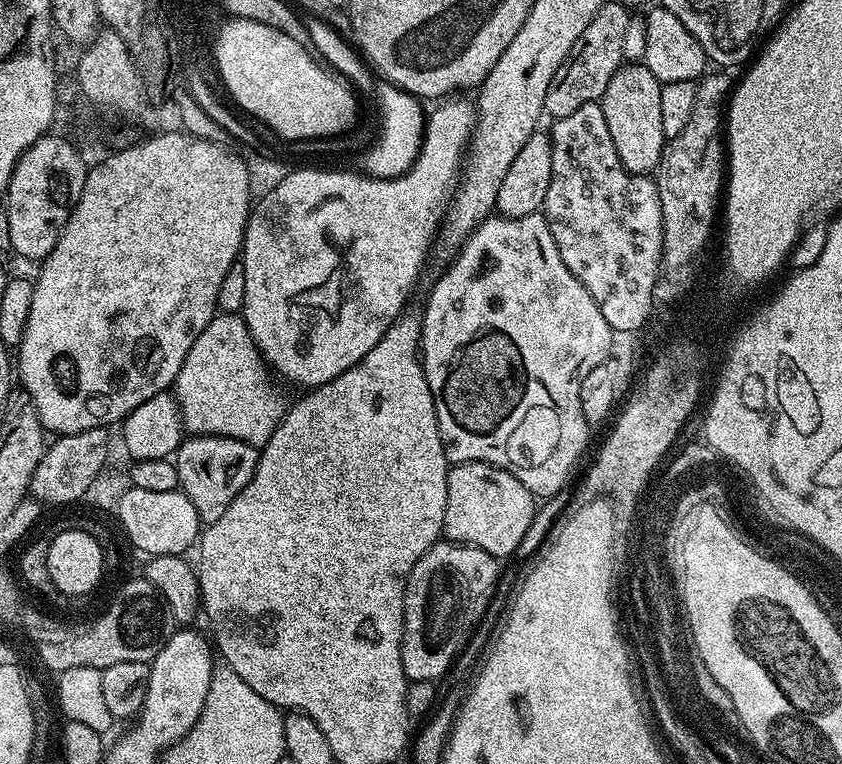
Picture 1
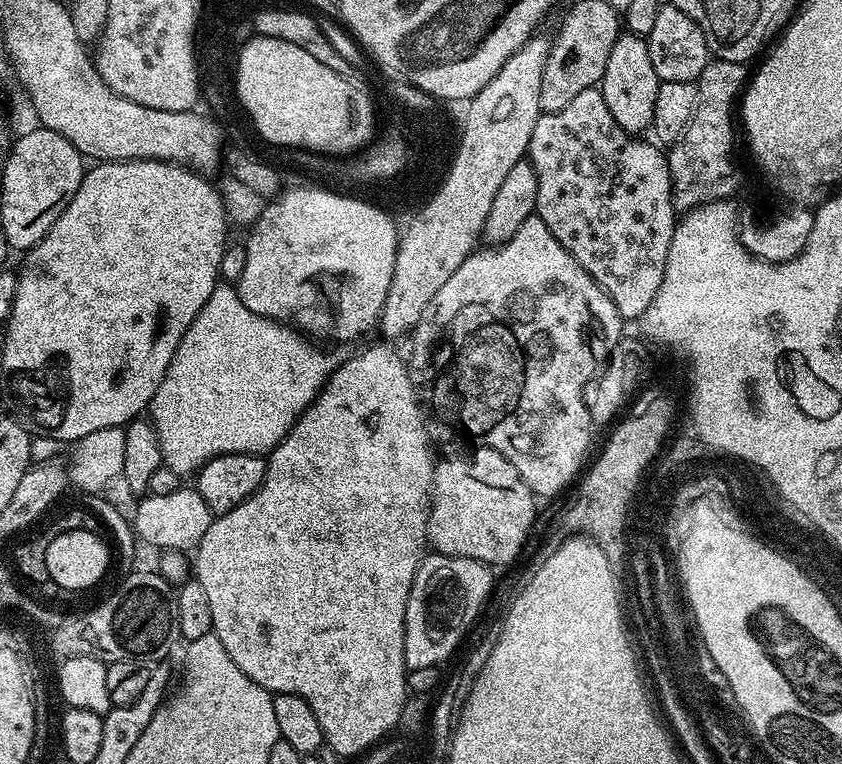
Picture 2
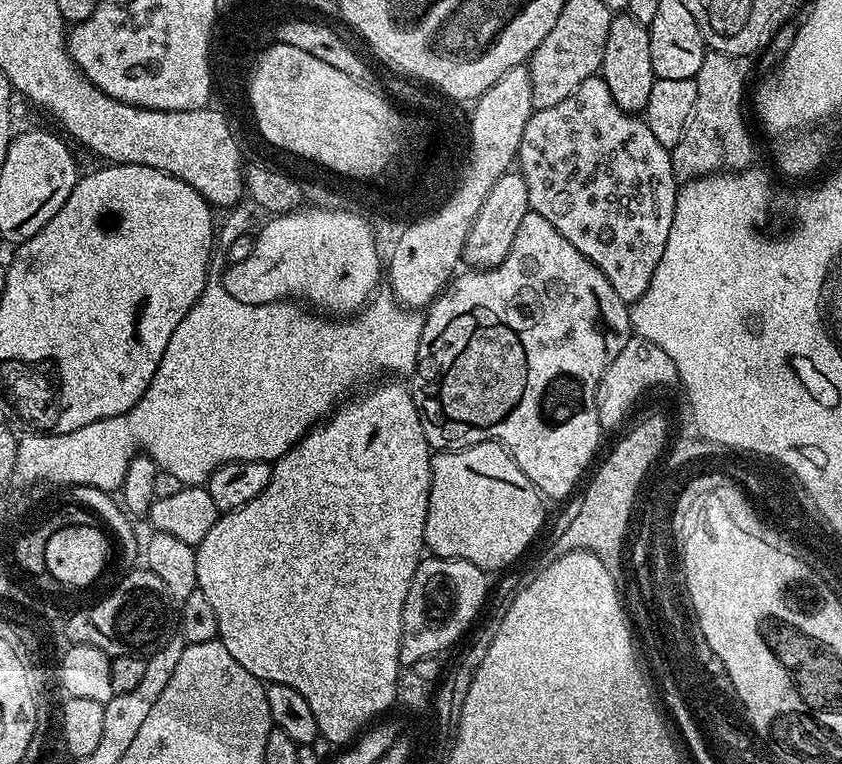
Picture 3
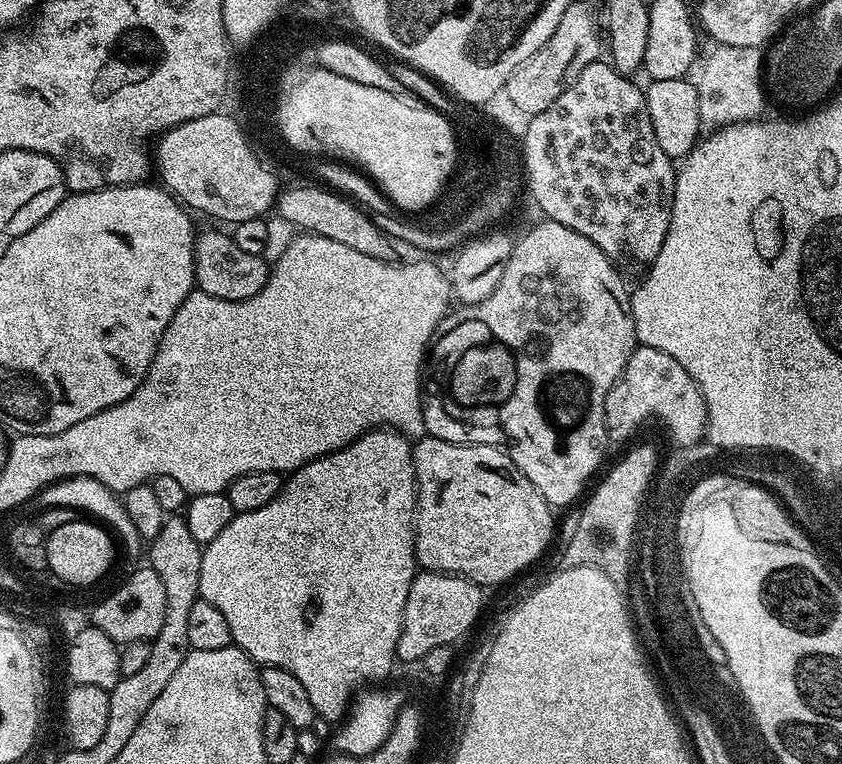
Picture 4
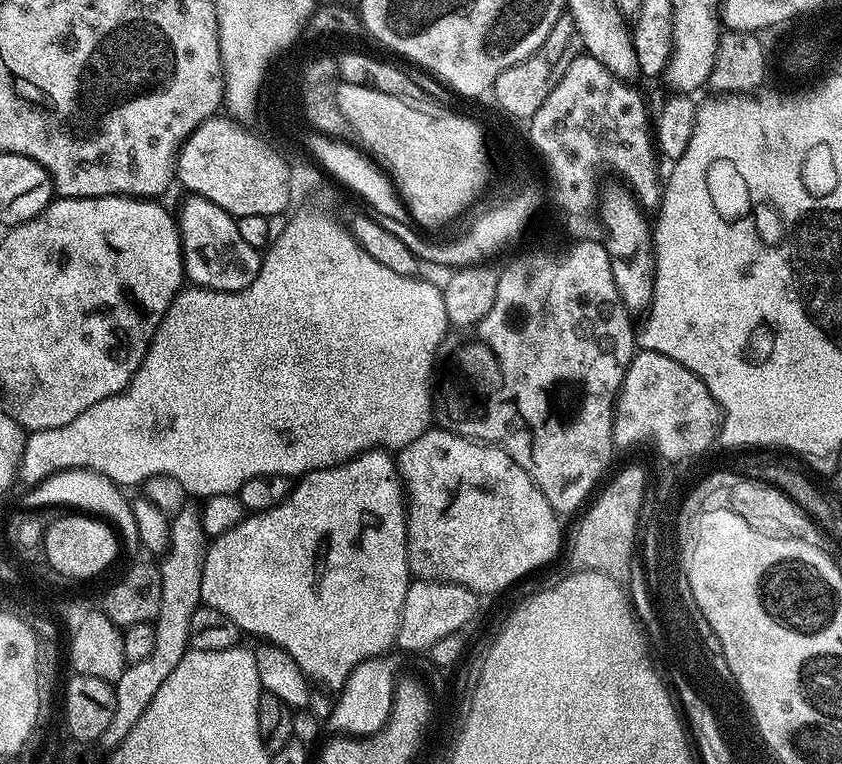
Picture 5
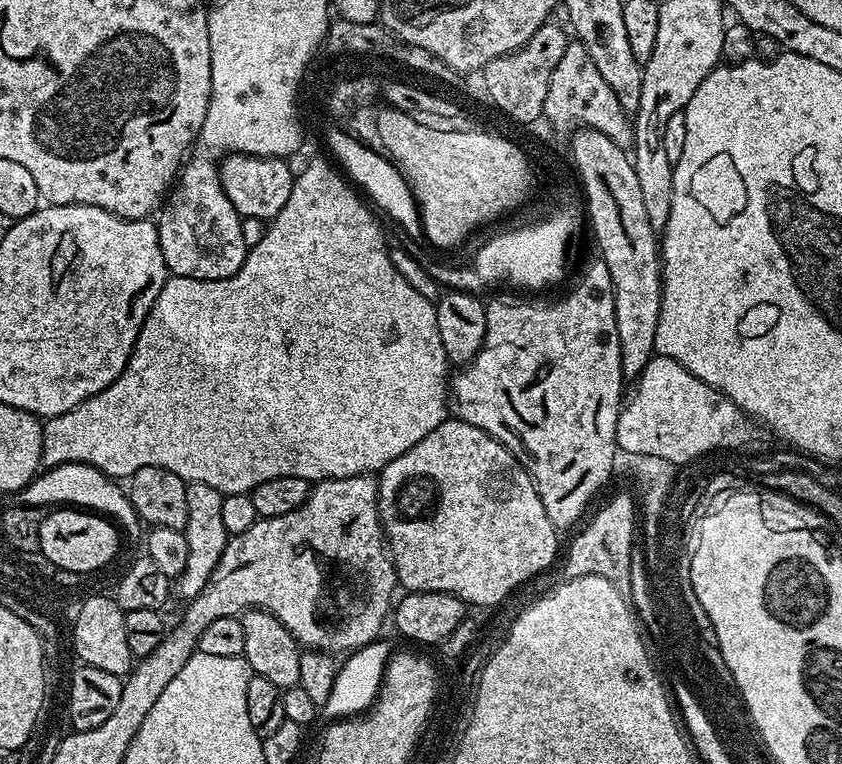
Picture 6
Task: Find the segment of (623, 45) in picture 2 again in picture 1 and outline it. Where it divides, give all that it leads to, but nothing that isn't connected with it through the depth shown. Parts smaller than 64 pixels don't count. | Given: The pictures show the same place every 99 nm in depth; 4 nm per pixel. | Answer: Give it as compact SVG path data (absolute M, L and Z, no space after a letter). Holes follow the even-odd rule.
M625 62L610 78L610 86L606 86L604 97L599 100L602 114L606 114L606 126L610 126L610 138L614 138L614 150L618 150L618 158L622 166L633 174L652 174L660 164L660 155L666 143L662 130L662 90L660 80L650 74L650 70L642 62Z

